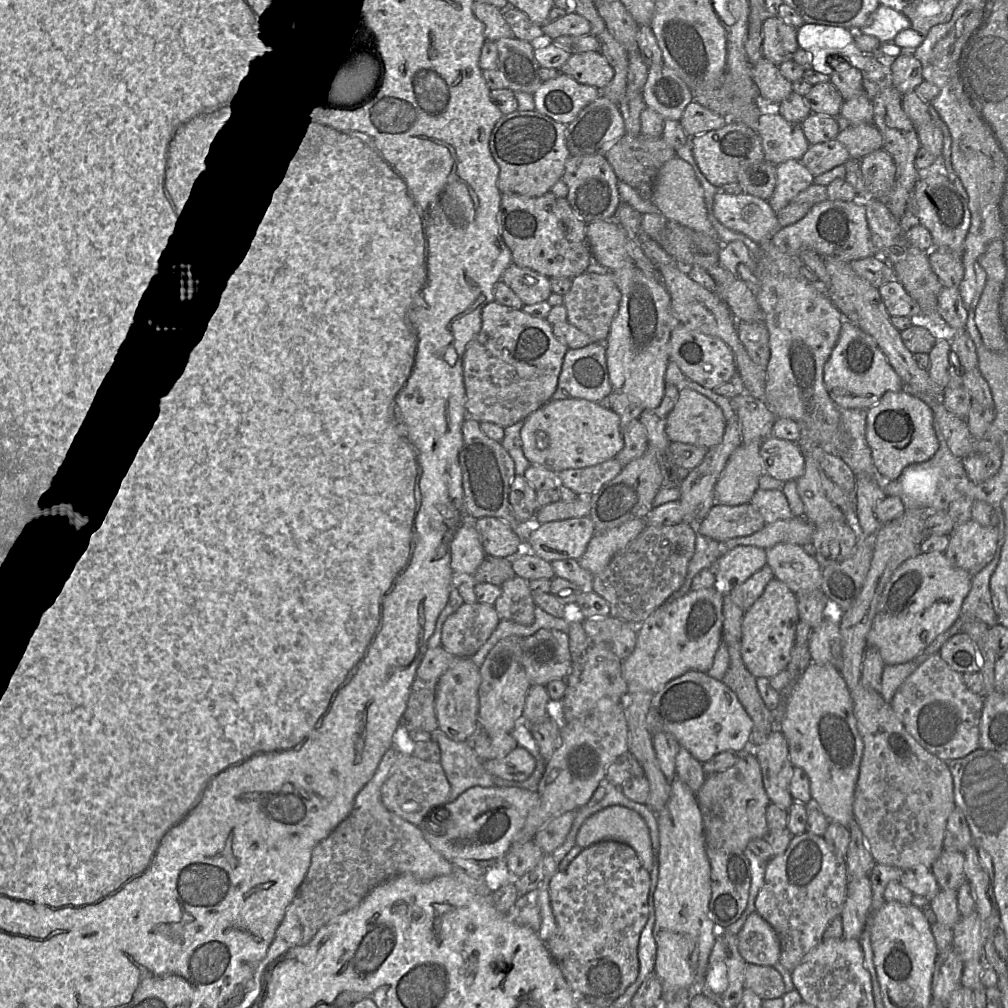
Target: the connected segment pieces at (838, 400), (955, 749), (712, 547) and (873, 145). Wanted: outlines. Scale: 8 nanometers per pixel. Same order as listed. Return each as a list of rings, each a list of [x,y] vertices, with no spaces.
[[[848,320],[843,321],[838,341],[824,366],[823,382],[829,397],[841,410],[868,410],[884,394],[902,391],[904,386],[875,341]]]
[[[939,652],[923,661],[905,680],[890,701],[891,707],[904,723],[908,732],[929,752],[944,761],[964,757],[979,746],[980,720],[984,694],[971,691],[963,681],[963,673],[952,669]]]
[[[697,533],[695,551],[688,563],[685,580],[682,586],[671,594],[664,603],[673,602],[692,590],[692,580],[695,575],[704,569],[711,569],[719,558],[719,542]]]
[[[873,123],[844,124],[836,139],[844,145],[851,158],[859,160],[883,147],[880,131]]]

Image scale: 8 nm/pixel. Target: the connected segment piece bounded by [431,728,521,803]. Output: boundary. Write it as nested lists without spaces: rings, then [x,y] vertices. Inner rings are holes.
[[[440,728],[431,735],[439,745],[440,764],[451,787],[448,803],[474,786],[519,787],[521,784],[521,782],[508,781],[489,774],[483,767],[483,761],[477,757],[467,742],[449,739]]]

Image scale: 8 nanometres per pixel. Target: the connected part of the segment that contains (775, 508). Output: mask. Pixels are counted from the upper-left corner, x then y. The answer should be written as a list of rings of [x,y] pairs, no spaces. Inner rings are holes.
[[[758,488],[749,503],[759,511],[766,524],[794,517],[785,495],[779,489]]]

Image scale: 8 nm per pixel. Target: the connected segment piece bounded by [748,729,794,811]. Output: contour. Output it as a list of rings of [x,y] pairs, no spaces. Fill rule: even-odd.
[[[774,729],[764,743],[756,747],[749,745],[748,748],[753,750],[760,764],[763,785],[770,802],[788,811],[794,802],[789,789],[794,766],[790,760],[789,746],[786,737],[780,729]]]

